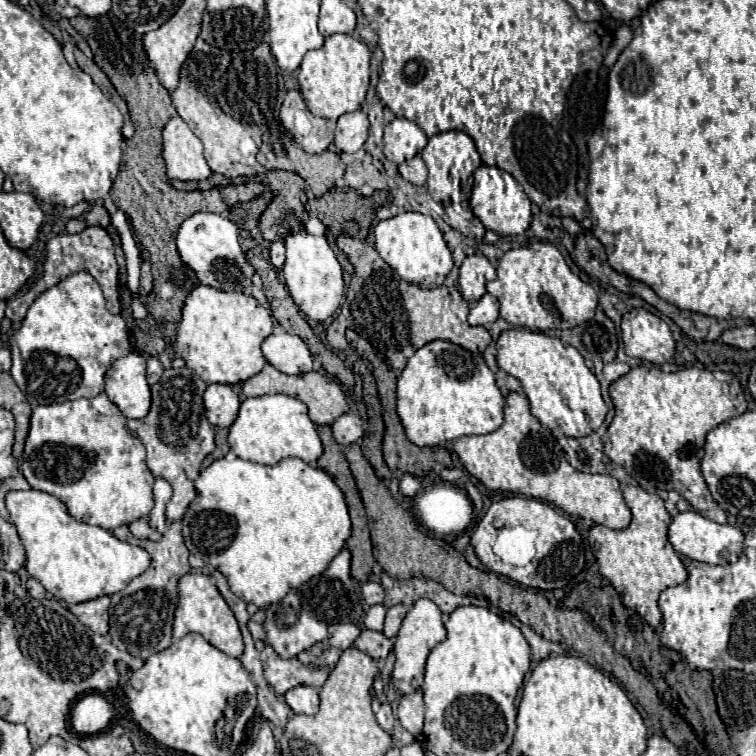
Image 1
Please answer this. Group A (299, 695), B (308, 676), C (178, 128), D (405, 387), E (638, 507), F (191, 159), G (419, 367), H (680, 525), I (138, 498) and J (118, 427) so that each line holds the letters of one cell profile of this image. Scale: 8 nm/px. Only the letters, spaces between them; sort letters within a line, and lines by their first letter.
A
B
C F
D G
E
H
I J

